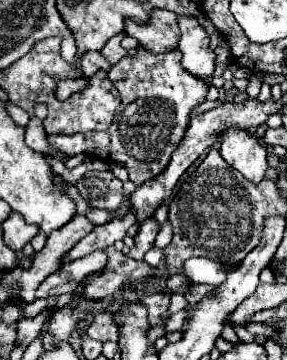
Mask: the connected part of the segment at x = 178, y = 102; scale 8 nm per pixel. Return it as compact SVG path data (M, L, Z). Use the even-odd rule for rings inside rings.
M137 48L133 58L121 58L107 74L121 96L113 124L105 132L53 134L47 140L53 148L59 148L69 158L75 154L89 154L93 158L109 158L117 164L123 164L129 172L129 180L135 186L141 186L167 168L173 150L187 130L193 108L205 102L207 84L195 80L195 76L181 66L179 50L155 56Z

